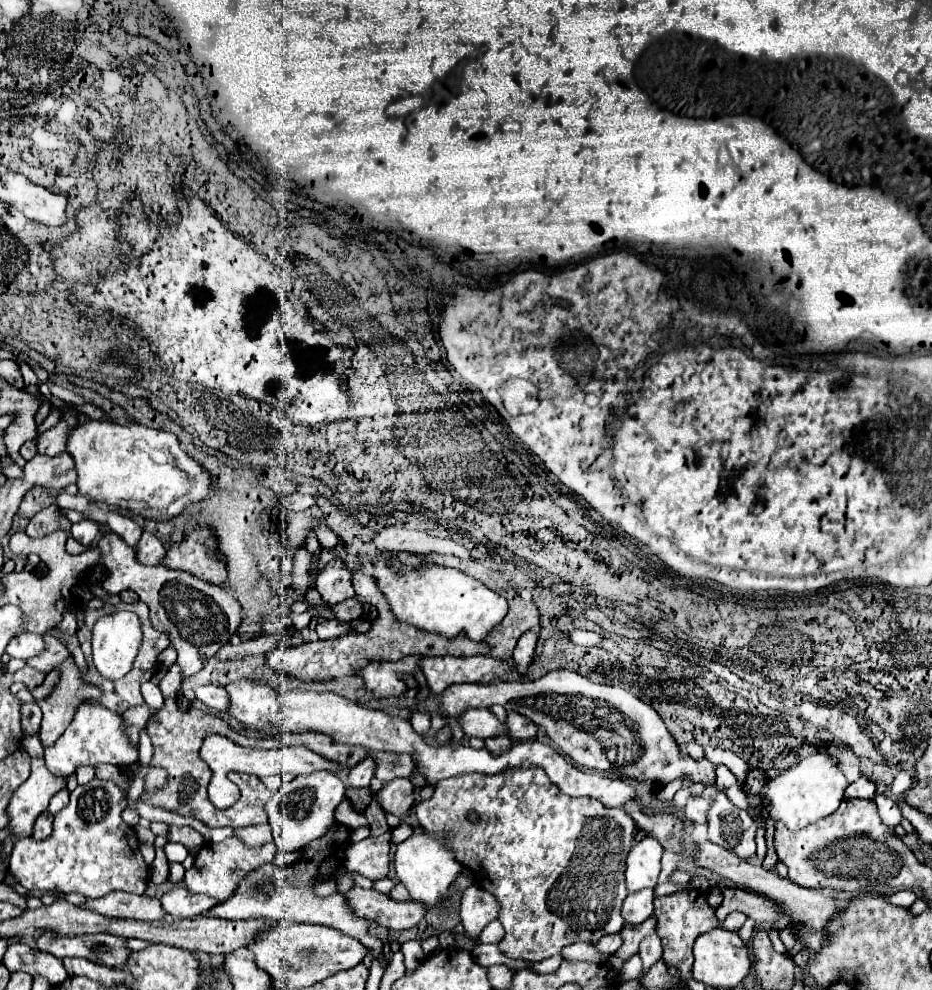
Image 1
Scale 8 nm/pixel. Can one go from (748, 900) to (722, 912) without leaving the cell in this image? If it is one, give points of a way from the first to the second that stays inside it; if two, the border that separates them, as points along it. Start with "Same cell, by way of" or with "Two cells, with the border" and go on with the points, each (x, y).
Same cell, by way of (735, 903)

